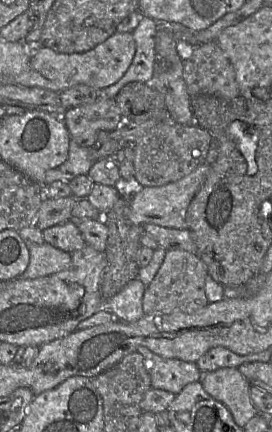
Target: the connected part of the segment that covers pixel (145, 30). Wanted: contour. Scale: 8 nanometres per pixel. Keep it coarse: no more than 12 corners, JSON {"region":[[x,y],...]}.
{"region":[[144,16],[132,31],[136,50],[121,78],[151,84],[158,27]]}

